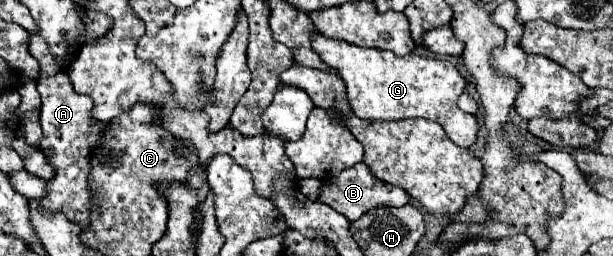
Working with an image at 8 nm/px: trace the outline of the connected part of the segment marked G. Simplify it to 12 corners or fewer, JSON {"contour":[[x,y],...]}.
{"contour":[[318,31],[312,49],[368,121],[424,117],[476,141],[452,63],[366,49]]}

